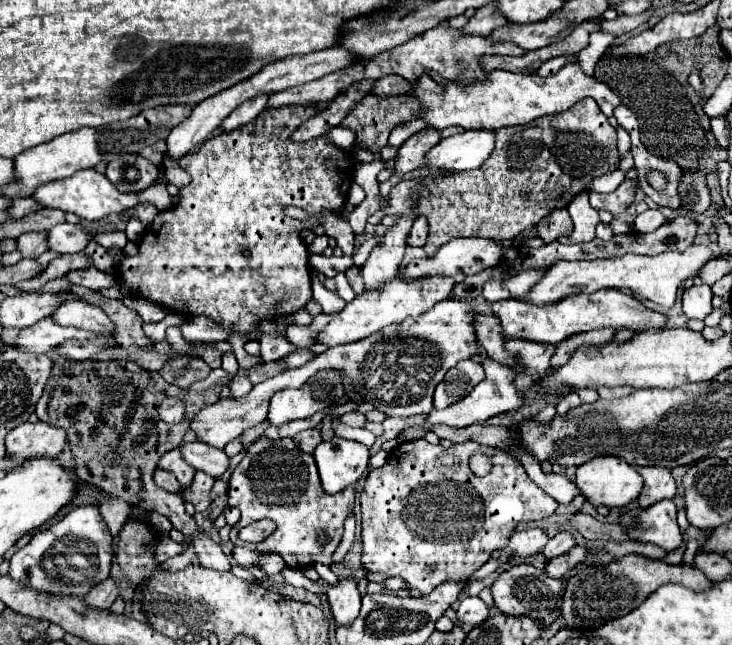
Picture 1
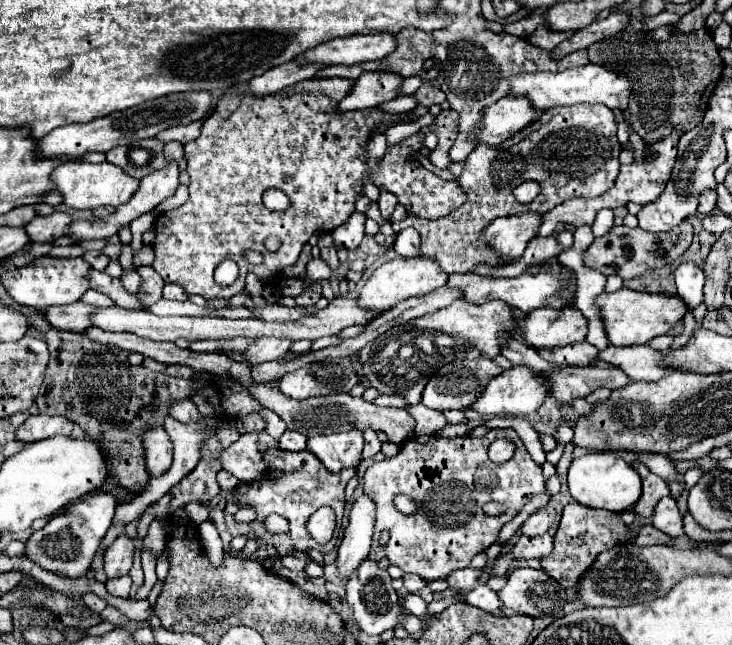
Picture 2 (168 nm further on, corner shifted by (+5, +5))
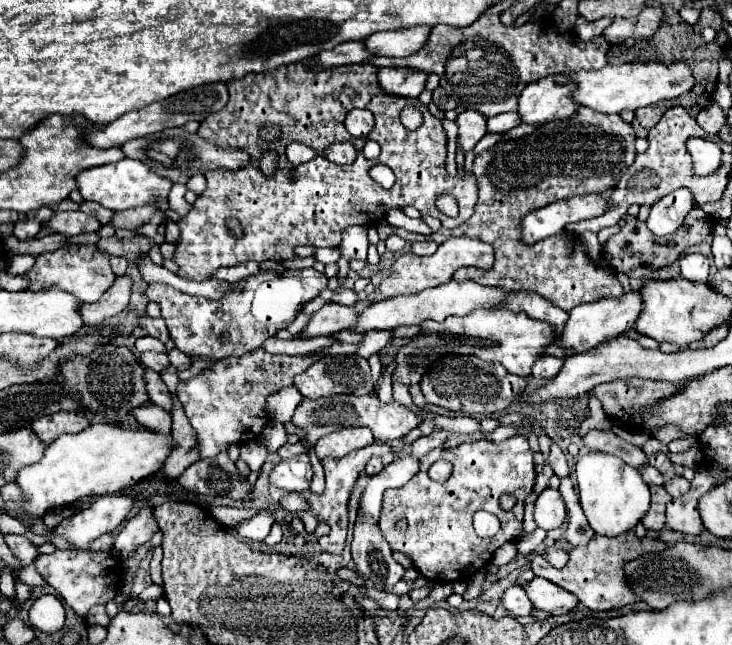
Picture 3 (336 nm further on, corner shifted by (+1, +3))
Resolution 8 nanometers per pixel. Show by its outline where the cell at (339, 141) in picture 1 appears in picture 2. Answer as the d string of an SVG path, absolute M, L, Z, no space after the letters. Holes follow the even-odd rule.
M401 95L389 103L383 103L381 109L387 113L407 113L417 107L417 99L413 95Z

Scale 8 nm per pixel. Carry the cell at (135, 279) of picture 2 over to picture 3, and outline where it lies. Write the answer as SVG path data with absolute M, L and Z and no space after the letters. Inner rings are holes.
M311 269L289 271L285 275L285 283L289 279L295 283L293 289L285 289L287 301L281 301L281 289L277 295L275 273L259 271L253 277L247 277L241 293L229 293L221 299L205 299L205 297L191 297L185 295L165 283L147 283L145 297L149 301L159 303L161 315L167 323L167 329L175 341L175 347L189 357L209 357L209 359L223 359L229 355L241 357L261 347L261 343L275 335L279 329L285 329L295 315L301 311L301 305L315 299L323 289L327 289L325 273Z

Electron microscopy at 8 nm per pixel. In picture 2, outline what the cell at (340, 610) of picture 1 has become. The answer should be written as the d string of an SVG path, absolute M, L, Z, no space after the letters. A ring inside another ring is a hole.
M359 495L349 513L349 525L345 527L343 541L337 549L337 567L347 581L349 569L357 569L361 561L369 555L371 537L375 525L375 503L369 495Z

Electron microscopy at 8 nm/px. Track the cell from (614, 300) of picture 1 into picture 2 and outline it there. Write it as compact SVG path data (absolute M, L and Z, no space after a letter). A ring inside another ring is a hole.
M621 287L615 293L601 293L597 297L601 307L603 323L607 329L607 337L613 345L635 345L647 343L659 335L671 335L677 321L683 321L689 307L679 295L665 295L665 293L647 293L647 291L633 291Z

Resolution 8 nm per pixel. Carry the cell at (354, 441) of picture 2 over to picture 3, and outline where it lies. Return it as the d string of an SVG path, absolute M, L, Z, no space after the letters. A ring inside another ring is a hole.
M355 427L355 429L343 429L335 431L327 437L321 437L315 445L315 453L319 459L331 457L331 459L341 459L349 455L351 451L369 447L373 443L373 433L367 427Z

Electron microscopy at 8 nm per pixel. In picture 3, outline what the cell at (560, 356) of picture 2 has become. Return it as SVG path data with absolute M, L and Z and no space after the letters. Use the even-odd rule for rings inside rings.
M543 355L541 359L537 359L537 363L533 365L531 375L533 377L541 377L541 379L551 379L553 375L557 375L557 371L563 367L563 359L559 357L551 357L551 355Z

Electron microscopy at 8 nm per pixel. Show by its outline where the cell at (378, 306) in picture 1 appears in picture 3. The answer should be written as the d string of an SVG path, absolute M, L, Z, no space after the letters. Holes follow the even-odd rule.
M455 237L449 239L445 243L439 245L439 249L429 255L429 257L417 257L413 253L403 253L395 259L393 263L393 271L391 275L381 281L379 289L383 289L383 295L411 295L411 293L419 293L423 289L429 287L437 287L443 285L447 281L451 281L455 269L463 267L463 265L473 265L473 267L481 267L481 269L489 269L493 265L493 249L487 243L481 243L477 239L467 239L467 237Z

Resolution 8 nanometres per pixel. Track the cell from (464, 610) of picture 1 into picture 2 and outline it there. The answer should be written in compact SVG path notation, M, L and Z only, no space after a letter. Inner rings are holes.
M481 583L481 585L475 587L473 591L469 591L469 593L465 595L465 601L471 603L471 605L475 605L475 607L485 609L487 613L497 613L497 611L503 607L503 603L501 603L501 599L499 599L499 593L493 591L491 587L487 587L485 583Z

